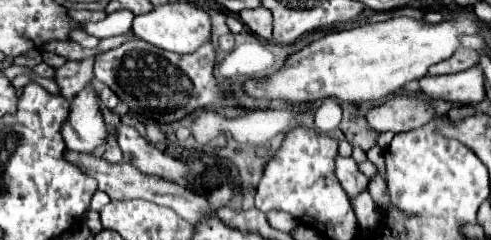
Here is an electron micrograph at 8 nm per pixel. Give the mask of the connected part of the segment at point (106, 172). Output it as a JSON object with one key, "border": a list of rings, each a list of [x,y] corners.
{"border":[[[66,152],[66,158],[82,168],[86,168],[86,172],[90,174],[92,172],[92,178],[98,180],[98,190],[106,192],[110,196],[110,200],[130,200],[130,198],[144,198],[144,200],[150,200],[154,204],[160,204],[160,206],[168,206],[172,208],[176,214],[180,214],[184,220],[196,224],[198,220],[202,220],[202,216],[216,216],[210,208],[210,202],[200,196],[200,194],[194,194],[192,190],[180,186],[180,184],[174,184],[174,182],[166,182],[166,180],[160,180],[160,178],[154,178],[154,176],[144,176],[142,172],[138,172],[134,166],[130,164],[108,164],[106,160],[96,160],[92,156],[84,156],[80,152]]]}

